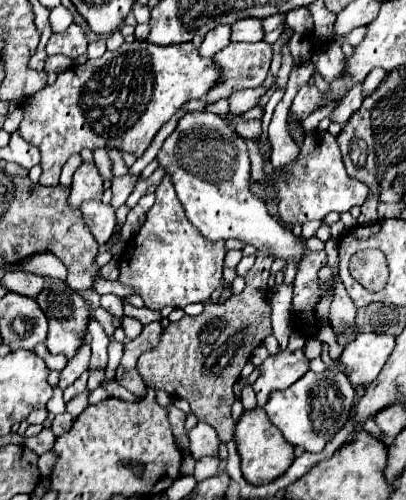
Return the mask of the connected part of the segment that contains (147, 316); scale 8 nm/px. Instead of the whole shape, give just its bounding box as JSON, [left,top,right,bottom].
[125,304,162,325]

